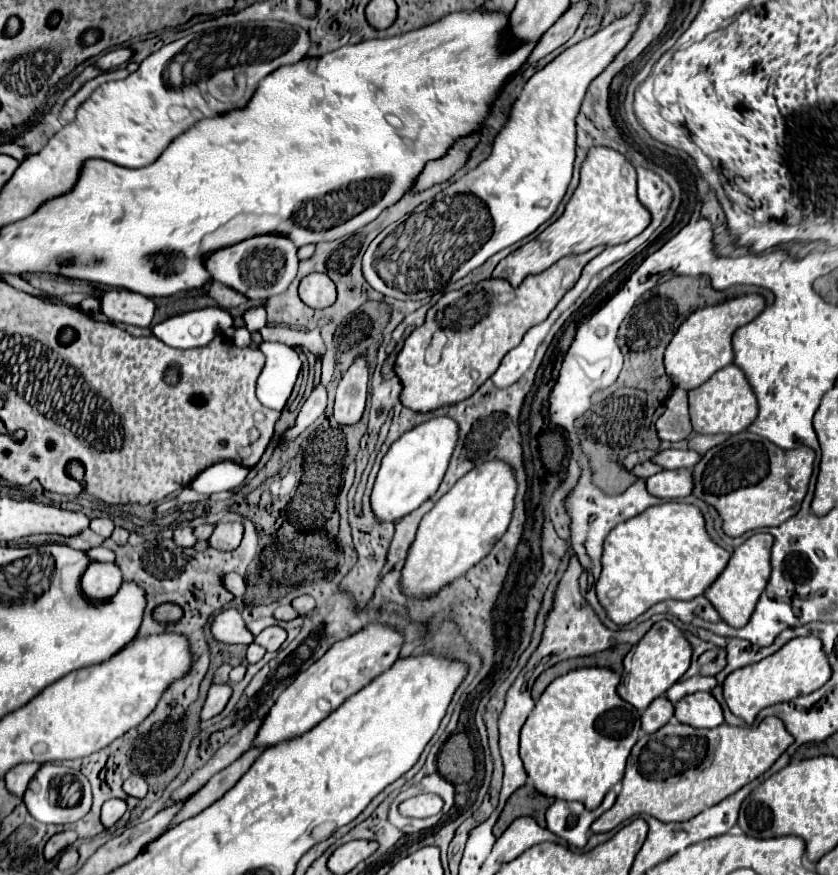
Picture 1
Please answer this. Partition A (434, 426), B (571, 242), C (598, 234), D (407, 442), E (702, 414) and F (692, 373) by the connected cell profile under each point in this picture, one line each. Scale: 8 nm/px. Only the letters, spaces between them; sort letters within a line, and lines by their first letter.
A D
B C
E
F

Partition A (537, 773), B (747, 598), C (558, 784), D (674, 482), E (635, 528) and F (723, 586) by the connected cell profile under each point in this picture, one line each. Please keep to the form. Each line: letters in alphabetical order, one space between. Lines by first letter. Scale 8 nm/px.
A C
B F
D
E

